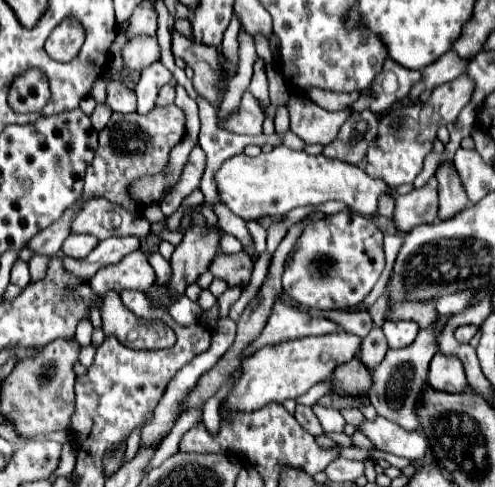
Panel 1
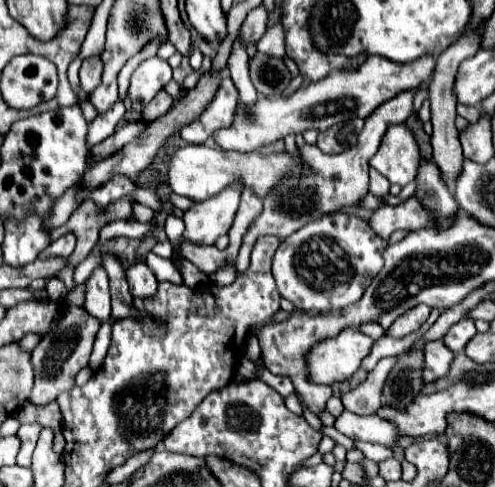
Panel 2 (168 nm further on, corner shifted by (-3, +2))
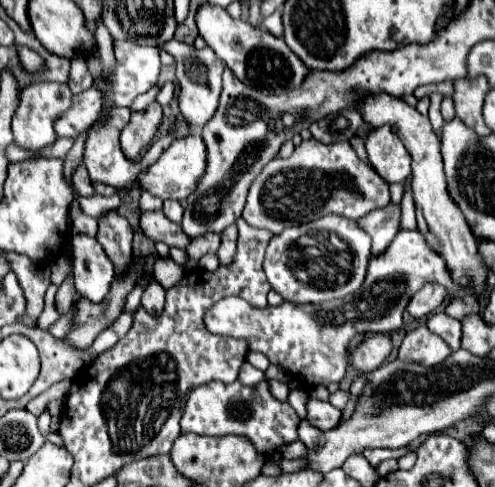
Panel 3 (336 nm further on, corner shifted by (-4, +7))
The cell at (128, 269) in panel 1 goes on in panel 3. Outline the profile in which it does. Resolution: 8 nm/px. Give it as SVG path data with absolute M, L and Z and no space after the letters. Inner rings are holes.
M152 280L142 294L142 308L152 316L160 316L160 312L164 310L164 294L164 288L156 280Z

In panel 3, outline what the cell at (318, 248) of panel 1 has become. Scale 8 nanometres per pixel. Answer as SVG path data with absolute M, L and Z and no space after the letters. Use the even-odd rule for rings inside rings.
M330 214L296 228L286 228L284 232L272 236L266 248L264 272L270 286L284 300L296 304L318 304L344 298L358 290L364 282L368 262L370 236L358 228L354 220Z

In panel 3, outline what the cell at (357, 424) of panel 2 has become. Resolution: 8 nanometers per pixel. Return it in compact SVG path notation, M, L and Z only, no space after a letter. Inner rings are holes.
M310 396L306 402L306 420L320 430L330 430L340 422L340 410L326 400Z

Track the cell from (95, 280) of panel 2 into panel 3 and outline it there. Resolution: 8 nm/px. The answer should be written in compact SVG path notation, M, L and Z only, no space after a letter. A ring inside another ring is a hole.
M74 234L72 260L74 260L76 290L92 302L104 300L114 280L114 264L106 256L98 240L86 234Z

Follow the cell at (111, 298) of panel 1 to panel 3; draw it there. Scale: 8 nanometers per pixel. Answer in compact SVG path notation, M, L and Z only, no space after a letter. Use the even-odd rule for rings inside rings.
M108 210L98 218L96 240L116 266L118 274L124 274L132 260L132 228L124 216L116 210Z

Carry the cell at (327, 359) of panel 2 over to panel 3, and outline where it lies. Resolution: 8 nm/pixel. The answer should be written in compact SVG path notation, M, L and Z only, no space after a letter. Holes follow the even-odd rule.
M372 334L360 342L348 356L350 364L360 372L372 372L384 364L392 352L392 340L388 334Z

